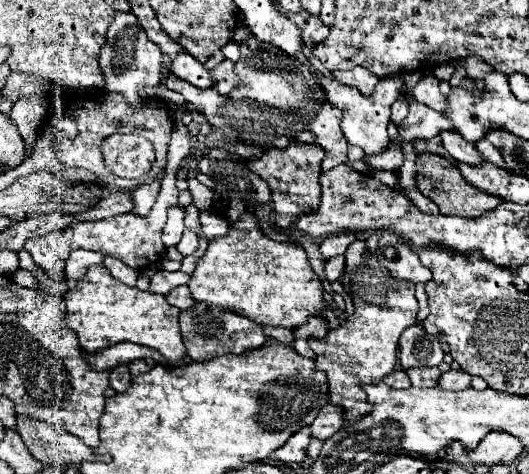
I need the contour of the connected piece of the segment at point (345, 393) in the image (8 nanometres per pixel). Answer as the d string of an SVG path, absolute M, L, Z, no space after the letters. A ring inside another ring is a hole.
M355 240L349 244L345 258L345 272L341 276L341 286L345 292L351 292L353 314L339 328L333 328L325 340L309 338L309 346L315 352L315 364L319 370L327 374L329 380L329 402L337 404L345 412L345 420L353 422L371 412L371 404L367 402L365 384L379 384L383 376L395 370L397 364L397 340L401 332L413 324L417 324L417 298L415 286L409 282L395 282L379 264L379 260L363 258L365 244ZM327 340L341 340L341 344L333 344Z

